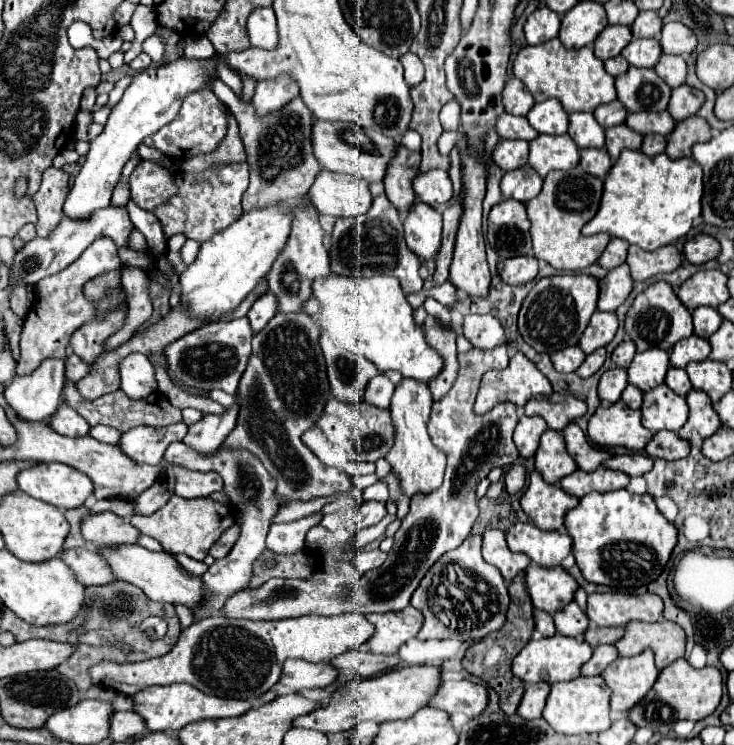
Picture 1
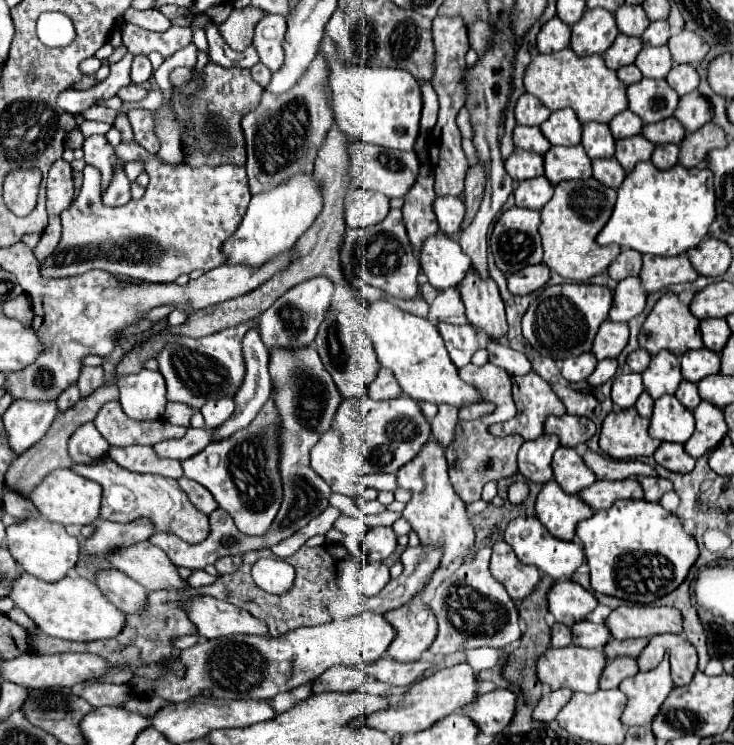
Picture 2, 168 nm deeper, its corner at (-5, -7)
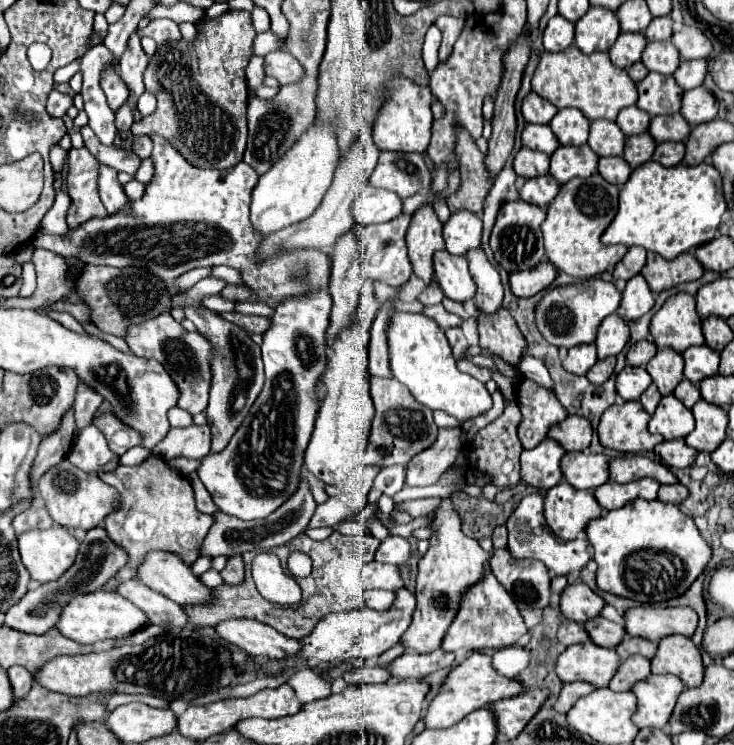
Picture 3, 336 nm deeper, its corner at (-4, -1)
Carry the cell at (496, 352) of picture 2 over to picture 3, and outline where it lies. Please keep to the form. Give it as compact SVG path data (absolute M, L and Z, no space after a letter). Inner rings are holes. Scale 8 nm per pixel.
M524 354L524 356L520 358L520 362L518 362L518 370L520 370L522 376L538 382L540 386L552 388L552 378L550 378L546 366L542 364L542 360L538 360L538 358L530 356L530 354Z

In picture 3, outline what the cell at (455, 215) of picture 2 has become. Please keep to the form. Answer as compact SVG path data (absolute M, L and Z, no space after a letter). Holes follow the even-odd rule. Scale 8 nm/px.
M460 208L458 212L452 212L444 222L442 234L446 240L446 250L464 256L466 250L480 246L482 222L480 218L476 218L476 214Z

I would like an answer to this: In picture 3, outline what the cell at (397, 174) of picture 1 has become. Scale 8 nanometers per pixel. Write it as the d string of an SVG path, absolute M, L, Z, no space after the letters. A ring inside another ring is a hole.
M424 204L412 214L412 222L406 234L406 244L408 244L408 256L412 262L414 274L428 284L434 276L432 252L444 248L442 222L438 220L430 204Z

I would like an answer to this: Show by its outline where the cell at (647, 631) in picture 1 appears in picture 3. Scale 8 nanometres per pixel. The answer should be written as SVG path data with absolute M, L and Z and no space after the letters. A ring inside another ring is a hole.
M666 636L660 640L654 658L650 660L654 674L674 674L684 686L698 686L704 676L700 652L688 636Z

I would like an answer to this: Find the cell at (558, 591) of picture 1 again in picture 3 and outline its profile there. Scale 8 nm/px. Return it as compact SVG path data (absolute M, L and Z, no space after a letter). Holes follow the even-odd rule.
M574 582L566 586L560 596L562 614L574 622L586 622L588 618L598 616L604 604L606 602L596 592L592 592L584 582Z

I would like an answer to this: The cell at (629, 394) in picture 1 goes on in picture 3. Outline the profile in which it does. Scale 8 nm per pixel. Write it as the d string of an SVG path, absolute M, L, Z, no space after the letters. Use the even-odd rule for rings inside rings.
M650 384L646 390L644 390L644 394L640 396L640 402L642 402L642 406L644 406L644 410L648 412L648 414L652 414L654 410L656 410L656 406L658 406L658 402L660 402L660 392L654 388L654 384Z

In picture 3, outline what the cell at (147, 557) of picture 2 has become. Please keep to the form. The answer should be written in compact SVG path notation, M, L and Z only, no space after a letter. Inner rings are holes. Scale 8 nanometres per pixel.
M150 550L138 564L136 578L180 604L202 604L210 600L210 588L190 572L190 566L164 550Z

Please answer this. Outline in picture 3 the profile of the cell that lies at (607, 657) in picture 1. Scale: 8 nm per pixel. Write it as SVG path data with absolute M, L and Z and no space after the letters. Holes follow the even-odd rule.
M634 654L620 662L620 666L608 686L612 690L630 690L634 686L634 682L646 678L648 674L650 674L650 660Z

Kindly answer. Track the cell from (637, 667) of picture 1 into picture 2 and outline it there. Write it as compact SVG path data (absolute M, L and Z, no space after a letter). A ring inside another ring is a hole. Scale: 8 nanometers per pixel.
M663 660L655 670L639 672L635 678L623 680L619 690L629 698L621 722L625 726L651 724L667 694L673 690L667 660Z

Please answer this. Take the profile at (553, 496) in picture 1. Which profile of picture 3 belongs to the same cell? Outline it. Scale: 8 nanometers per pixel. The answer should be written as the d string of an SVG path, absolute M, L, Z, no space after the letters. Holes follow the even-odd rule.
M564 480L544 494L546 522L562 540L574 540L590 518L598 518L600 514L602 508L590 490L576 490Z

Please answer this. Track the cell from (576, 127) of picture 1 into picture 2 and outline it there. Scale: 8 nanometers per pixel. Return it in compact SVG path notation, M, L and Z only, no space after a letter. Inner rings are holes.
M589 122L583 126L583 140L581 140L587 156L595 158L613 158L615 154L615 138L607 124Z

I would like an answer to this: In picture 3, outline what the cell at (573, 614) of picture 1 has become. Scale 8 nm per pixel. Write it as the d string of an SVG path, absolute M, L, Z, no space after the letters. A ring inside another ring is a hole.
M596 616L592 620L586 620L584 624L584 630L588 632L590 640L598 646L606 646L606 648L614 648L622 638L624 638L624 626L616 624L616 622L610 622L602 616Z

